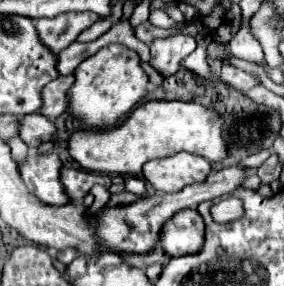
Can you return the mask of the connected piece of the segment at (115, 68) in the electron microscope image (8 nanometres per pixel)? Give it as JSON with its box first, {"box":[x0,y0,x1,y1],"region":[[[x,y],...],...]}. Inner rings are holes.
{"box":[68,45,148,127],"region":[[[108,45],[82,61],[74,71],[74,85],[68,93],[68,111],[80,117],[88,127],[108,127],[122,121],[136,103],[148,93],[148,75],[142,69],[140,55],[124,45]]]}

